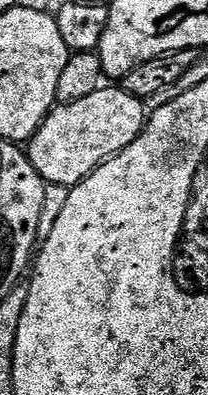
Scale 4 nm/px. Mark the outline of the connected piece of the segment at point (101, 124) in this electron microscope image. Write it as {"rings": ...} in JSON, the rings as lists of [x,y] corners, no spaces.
{"rings":[[[106,87],[95,91],[95,95],[87,95],[87,99],[77,99],[75,103],[58,104],[47,116],[39,131],[27,142],[27,156],[41,176],[42,181],[53,185],[72,187],[86,181],[91,174],[105,161],[122,153],[145,129],[147,120],[146,102],[140,97],[131,95],[128,89]]]}

